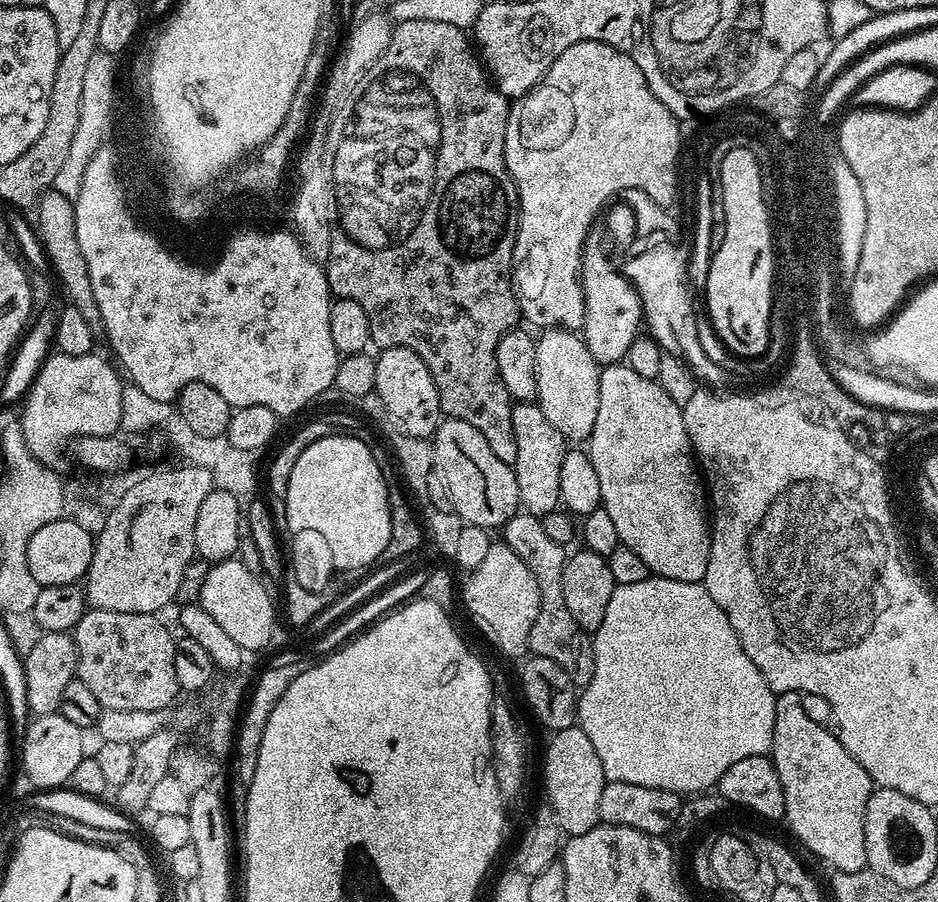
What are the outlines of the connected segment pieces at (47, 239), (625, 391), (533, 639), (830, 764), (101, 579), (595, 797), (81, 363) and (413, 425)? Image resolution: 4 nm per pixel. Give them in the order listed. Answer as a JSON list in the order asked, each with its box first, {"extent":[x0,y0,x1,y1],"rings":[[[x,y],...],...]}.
[{"extent":[38,190,100,326],"rings":[[[49,190],[40,197],[38,209],[40,208],[40,226],[38,233],[43,250],[48,251],[48,260],[68,295],[67,303],[71,307],[81,311],[93,326],[100,324],[100,311],[98,302],[94,302],[94,290],[90,286],[90,270],[86,270],[86,258],[78,244],[76,233],[76,209],[73,201],[68,200],[62,194]]]},{"extent":[586,362,712,583],"rings":[[[623,362],[601,367],[598,386],[598,418],[594,418],[594,430],[588,435],[586,451],[590,462],[594,462],[594,471],[598,473],[598,486],[602,486],[600,503],[606,510],[606,514],[610,514],[611,520],[614,521],[620,543],[630,546],[630,550],[634,550],[634,554],[638,554],[638,558],[646,562],[648,571],[653,576],[674,578],[674,582],[701,583],[706,574],[706,562],[710,562],[710,546],[712,545],[710,500],[706,495],[706,484],[702,479],[698,461],[692,451],[692,443],[686,434],[681,405],[676,404],[674,398],[670,398],[670,394],[666,394],[666,390],[662,390],[662,386],[655,380],[642,378],[642,374],[634,374],[634,370],[630,370]]]},{"extent":[502,510,594,689],"rings":[[[523,510],[517,511],[515,516],[509,518],[502,525],[503,532],[503,543],[508,544],[510,550],[514,550],[514,554],[518,554],[518,558],[522,558],[522,562],[526,562],[526,570],[530,570],[530,574],[534,574],[534,582],[538,582],[540,609],[534,626],[530,626],[529,653],[542,658],[550,658],[550,662],[558,662],[558,666],[562,666],[562,670],[566,670],[566,674],[570,674],[570,678],[576,684],[577,689],[584,689],[590,682],[590,678],[594,678],[594,650],[592,649],[592,636],[582,631],[578,622],[574,622],[570,610],[566,610],[566,601],[562,599],[562,570],[566,559],[565,545],[554,542],[549,538],[546,530],[542,530],[542,522],[539,516],[531,516]]]},{"extent":[770,692,874,872],"rings":[[[781,692],[776,698],[774,718],[774,742],[770,759],[778,770],[778,778],[784,791],[784,820],[792,827],[792,832],[817,856],[829,864],[829,869],[837,872],[862,872],[868,868],[866,858],[866,802],[874,787],[870,774],[854,762],[854,758],[842,746],[839,735],[831,727],[823,728],[804,709],[801,693]]]},{"extent":[82,463,213,614],"rings":[[[181,463],[181,468],[160,468],[152,470],[149,478],[143,483],[135,484],[126,494],[122,495],[120,500],[115,501],[107,509],[105,525],[102,530],[95,533],[94,536],[94,554],[90,558],[88,574],[82,581],[84,597],[88,599],[88,608],[97,608],[98,610],[118,610],[118,614],[160,614],[168,603],[173,603],[178,594],[178,586],[182,586],[182,578],[186,574],[186,566],[190,566],[192,560],[197,559],[196,547],[194,546],[194,522],[198,522],[198,509],[202,507],[202,501],[206,499],[206,494],[213,490],[213,483],[210,470],[203,469],[200,466],[190,463]]]},{"extent":[544,726,606,836],"rings":[[[578,726],[552,732],[549,737],[548,745],[544,748],[544,792],[548,795],[546,804],[552,808],[561,833],[568,836],[586,834],[586,830],[601,823],[598,802],[606,783],[602,758],[598,758],[598,750],[594,750],[590,738],[586,738]]]},{"extent":[18,351,124,466],"rings":[[[53,351],[41,364],[36,377],[32,379],[32,386],[28,389],[26,399],[23,401],[23,404],[25,403],[24,413],[19,413],[18,419],[30,450],[43,464],[49,466],[59,465],[60,455],[63,452],[65,455],[66,445],[75,437],[115,436],[121,431],[120,415],[122,414],[124,388],[122,376],[114,367],[111,359],[109,359],[110,361],[103,360],[102,357],[96,355],[87,352],[86,354],[71,356],[65,352]]]},{"extent":[374,348,442,440],"rings":[[[385,348],[375,357],[376,362],[376,373],[374,374],[374,382],[376,383],[374,389],[375,399],[380,399],[380,404],[385,408],[386,411],[389,412],[390,415],[393,416],[394,419],[397,420],[398,423],[401,424],[403,435],[405,436],[413,436],[414,438],[422,438],[423,440],[427,440],[436,434],[436,427],[440,425],[440,421],[442,419],[442,413],[440,411],[440,403],[438,402],[438,390],[434,386],[434,378],[430,378],[430,370],[426,370],[426,362],[422,362],[422,358],[418,358],[418,354],[414,354],[414,350],[410,350],[409,348]]]}]

